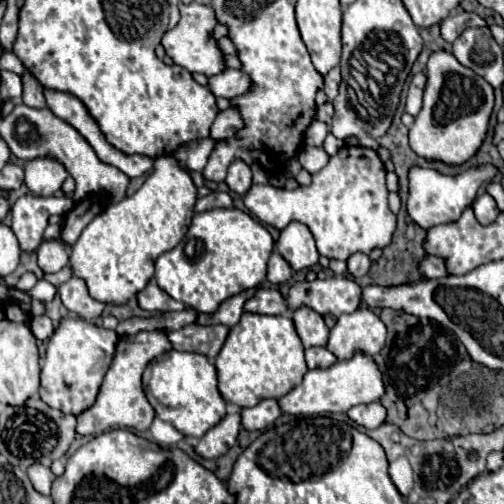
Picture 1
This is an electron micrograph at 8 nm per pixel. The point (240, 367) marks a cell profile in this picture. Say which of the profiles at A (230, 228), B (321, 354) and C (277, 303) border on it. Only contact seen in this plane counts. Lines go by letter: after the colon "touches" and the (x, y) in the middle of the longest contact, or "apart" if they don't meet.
A: apart
B: touches (305, 360)
C: touches (267, 314)

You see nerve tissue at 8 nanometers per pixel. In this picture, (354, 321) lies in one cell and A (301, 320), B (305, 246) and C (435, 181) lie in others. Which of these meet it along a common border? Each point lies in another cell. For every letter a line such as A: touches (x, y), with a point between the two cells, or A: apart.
A: touches (328, 337)
B: apart
C: apart

